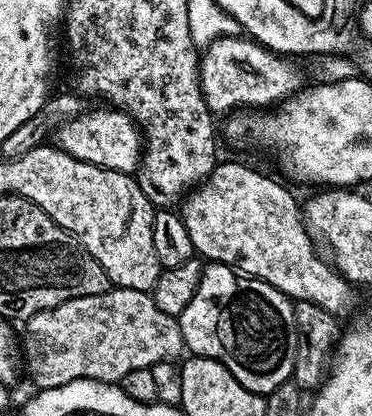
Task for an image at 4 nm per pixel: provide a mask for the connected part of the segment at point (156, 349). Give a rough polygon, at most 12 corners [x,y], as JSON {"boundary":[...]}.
{"boundary":[[112,287],[27,318],[36,390],[119,383],[185,353],[150,292]]}

